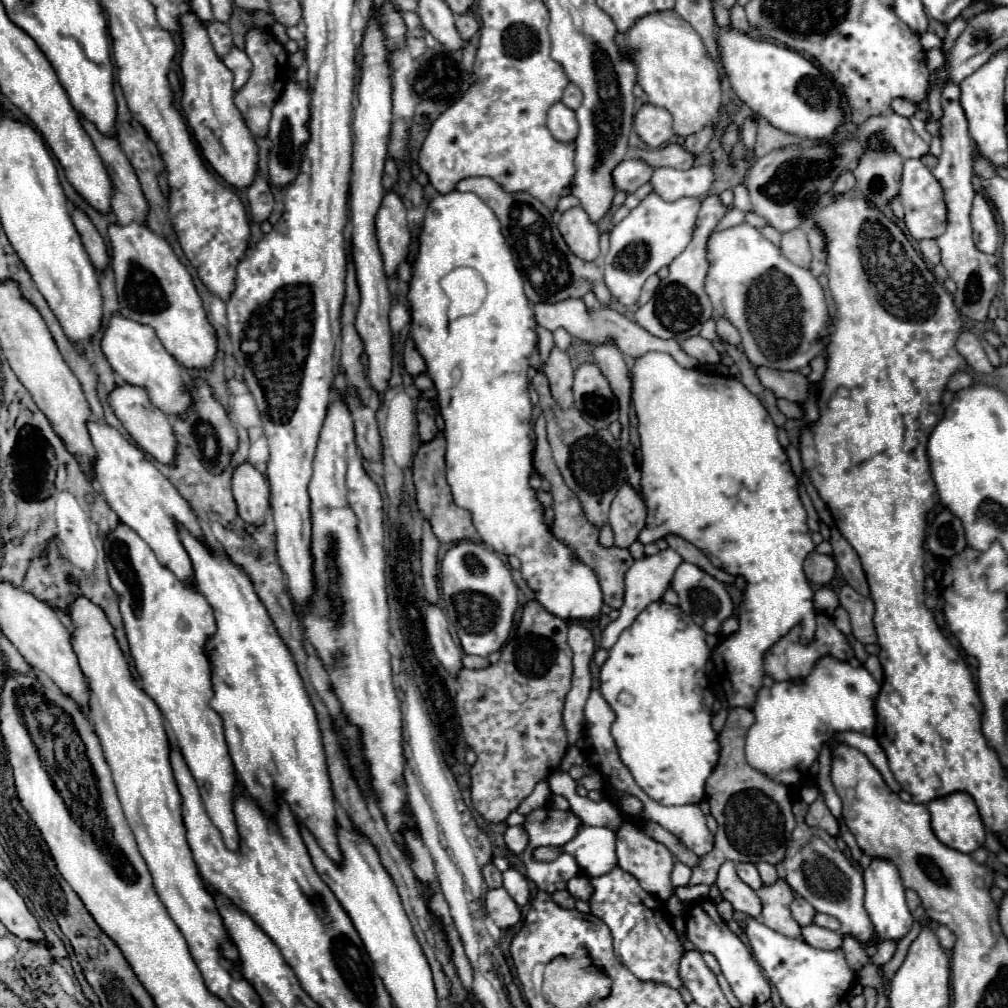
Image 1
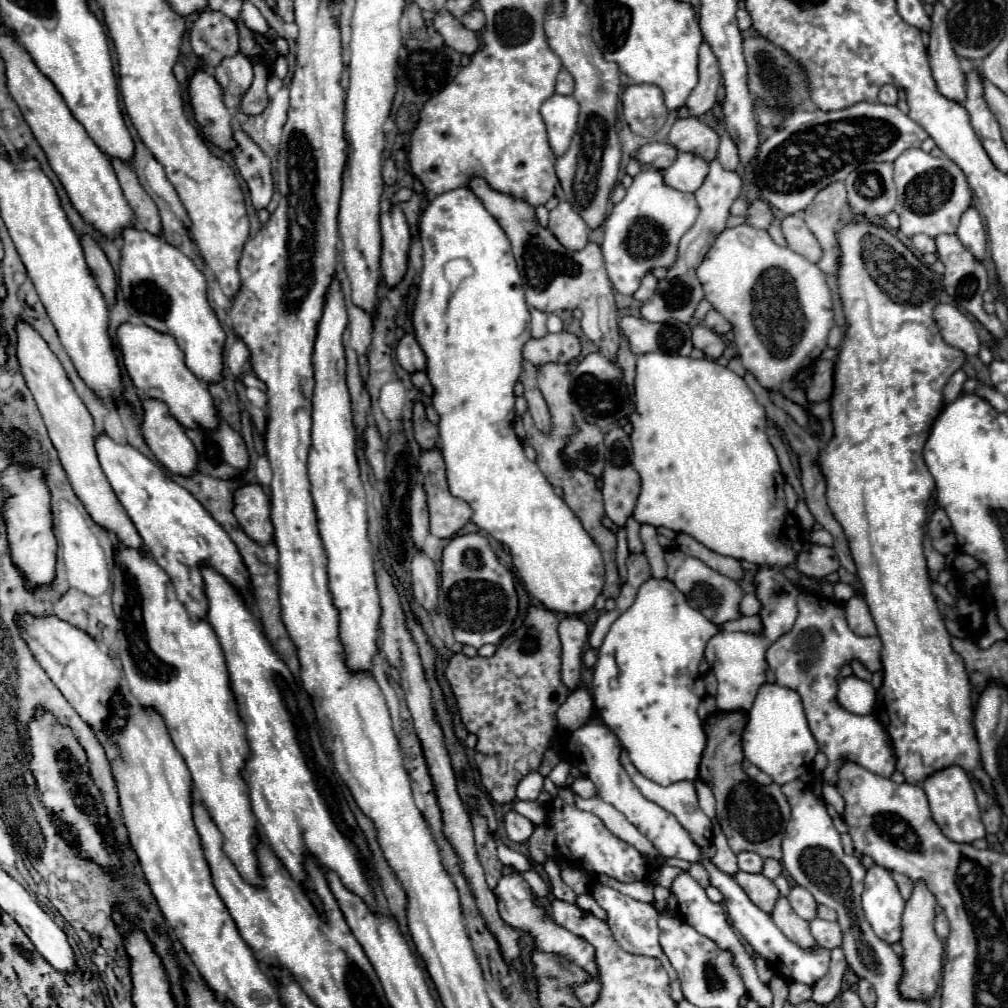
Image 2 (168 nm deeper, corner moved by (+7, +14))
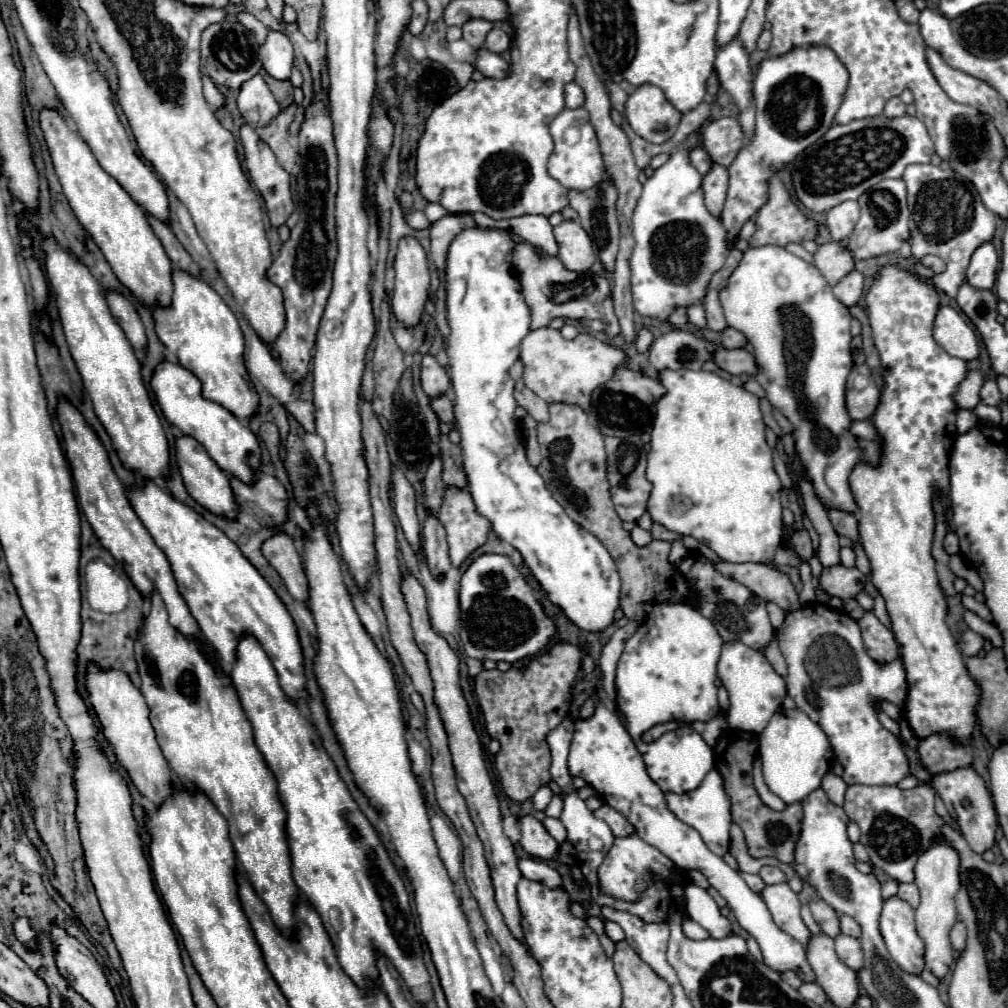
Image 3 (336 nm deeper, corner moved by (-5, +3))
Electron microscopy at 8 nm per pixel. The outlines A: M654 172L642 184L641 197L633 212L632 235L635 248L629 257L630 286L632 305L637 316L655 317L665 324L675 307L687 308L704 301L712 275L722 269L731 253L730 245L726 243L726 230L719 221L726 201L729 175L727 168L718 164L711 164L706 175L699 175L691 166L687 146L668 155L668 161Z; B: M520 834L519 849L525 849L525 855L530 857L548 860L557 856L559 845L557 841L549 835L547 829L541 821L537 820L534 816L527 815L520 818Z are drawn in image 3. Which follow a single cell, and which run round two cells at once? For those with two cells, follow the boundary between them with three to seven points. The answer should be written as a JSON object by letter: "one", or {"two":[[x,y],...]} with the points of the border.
{"A":{"two":[[702,176],[700,186],[704,206],[718,218]]},"B":"one"}

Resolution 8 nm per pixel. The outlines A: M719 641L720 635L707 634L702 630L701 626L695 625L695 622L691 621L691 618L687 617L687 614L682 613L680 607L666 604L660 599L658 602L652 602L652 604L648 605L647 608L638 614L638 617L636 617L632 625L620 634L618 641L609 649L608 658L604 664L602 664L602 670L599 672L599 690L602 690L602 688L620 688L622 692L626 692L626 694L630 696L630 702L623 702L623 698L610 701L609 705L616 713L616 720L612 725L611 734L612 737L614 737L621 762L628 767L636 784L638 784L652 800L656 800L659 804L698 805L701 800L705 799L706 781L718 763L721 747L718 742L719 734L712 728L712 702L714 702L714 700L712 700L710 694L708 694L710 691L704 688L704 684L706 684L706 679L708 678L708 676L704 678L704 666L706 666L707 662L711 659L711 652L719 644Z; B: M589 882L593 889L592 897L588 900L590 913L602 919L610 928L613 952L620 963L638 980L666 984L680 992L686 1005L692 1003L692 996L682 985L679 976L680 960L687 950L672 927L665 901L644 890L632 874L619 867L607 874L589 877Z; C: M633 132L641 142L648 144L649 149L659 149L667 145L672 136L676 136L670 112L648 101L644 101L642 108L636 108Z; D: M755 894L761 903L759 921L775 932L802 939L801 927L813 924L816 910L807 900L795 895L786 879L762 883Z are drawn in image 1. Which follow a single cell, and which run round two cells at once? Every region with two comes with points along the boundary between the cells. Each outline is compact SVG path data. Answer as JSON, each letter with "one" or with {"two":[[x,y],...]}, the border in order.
{"A":"one","B":"one","C":"one","D":{"two":[[795,895],[789,903],[789,909],[791,916],[800,927]]}}

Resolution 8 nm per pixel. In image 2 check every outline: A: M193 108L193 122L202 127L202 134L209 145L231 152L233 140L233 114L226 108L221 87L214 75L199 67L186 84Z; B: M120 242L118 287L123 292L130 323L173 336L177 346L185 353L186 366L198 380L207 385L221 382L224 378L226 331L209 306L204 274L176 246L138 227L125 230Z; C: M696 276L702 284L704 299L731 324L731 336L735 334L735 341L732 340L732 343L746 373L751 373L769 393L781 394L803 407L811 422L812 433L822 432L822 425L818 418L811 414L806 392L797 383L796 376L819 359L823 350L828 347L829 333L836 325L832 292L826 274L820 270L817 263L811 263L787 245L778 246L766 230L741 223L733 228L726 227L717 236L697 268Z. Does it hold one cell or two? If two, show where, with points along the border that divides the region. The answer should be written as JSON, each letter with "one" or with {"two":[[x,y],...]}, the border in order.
{"A":"one","B":"one","C":"one"}

